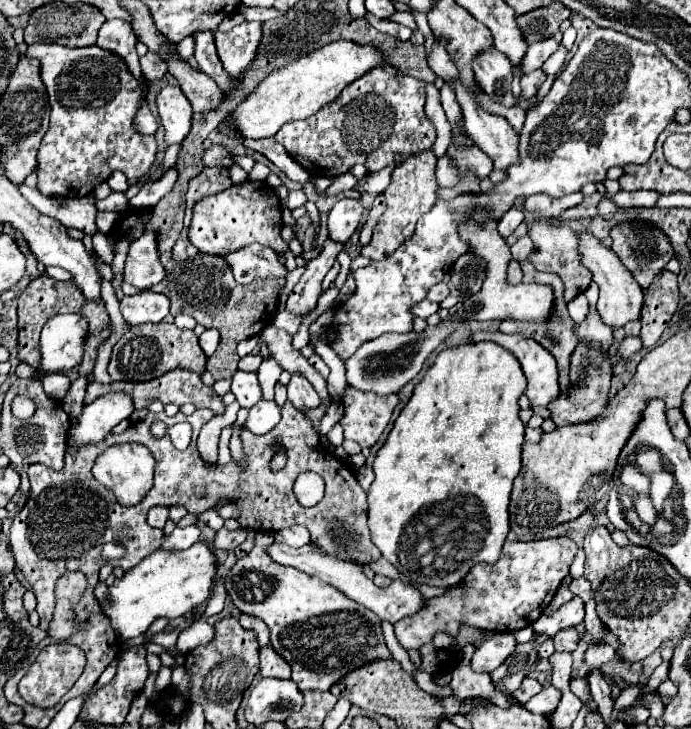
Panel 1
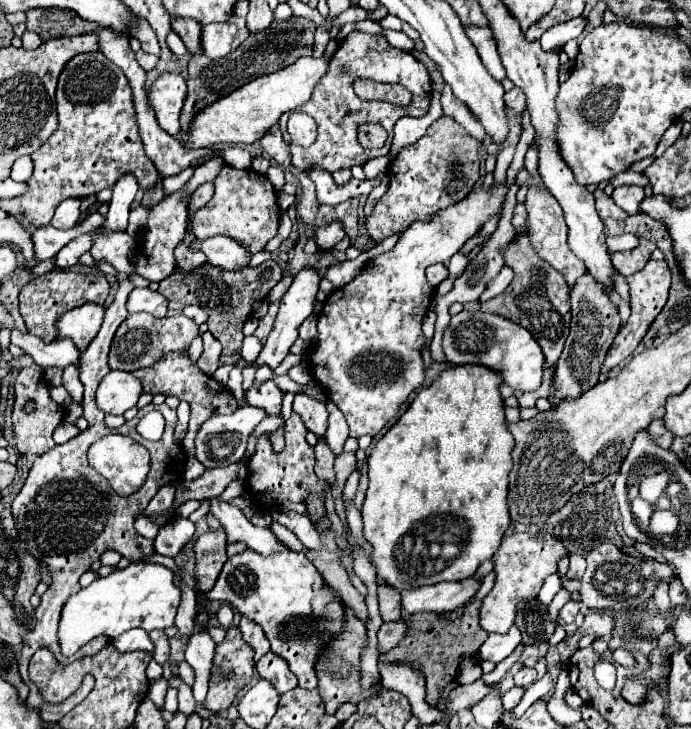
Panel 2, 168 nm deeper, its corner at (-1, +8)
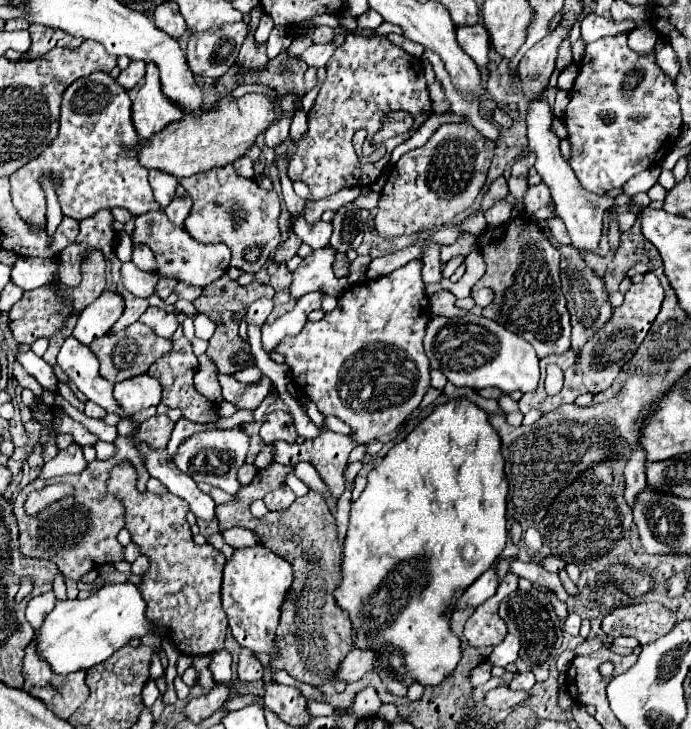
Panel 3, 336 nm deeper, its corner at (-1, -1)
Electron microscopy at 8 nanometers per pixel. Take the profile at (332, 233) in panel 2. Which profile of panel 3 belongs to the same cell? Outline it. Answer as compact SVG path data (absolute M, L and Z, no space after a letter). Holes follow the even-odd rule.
M331 246L323 250L315 250L311 256L303 258L299 268L293 272L293 282L289 288L289 294L299 300L301 296L317 290L325 290L325 294L331 294L335 298L341 296L341 292L349 290L349 282L345 278L335 278L331 266L333 266L335 250Z

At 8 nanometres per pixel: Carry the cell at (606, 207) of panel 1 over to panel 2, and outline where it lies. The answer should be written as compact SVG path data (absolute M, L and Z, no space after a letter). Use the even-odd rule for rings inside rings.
M623 185L614 189L613 201L627 213L627 215L635 215L639 211L641 201L645 199L643 187L635 187L635 185Z

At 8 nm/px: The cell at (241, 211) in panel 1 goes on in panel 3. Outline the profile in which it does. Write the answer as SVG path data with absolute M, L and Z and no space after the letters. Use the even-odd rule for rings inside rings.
M231 166L209 170L191 178L181 178L179 184L193 198L193 208L185 218L185 230L199 242L217 244L223 242L231 250L231 266L243 272L259 272L269 260L271 252L281 244L281 234L277 226L279 218L279 196L275 190L263 190L253 180L239 176ZM249 244L261 244L263 252L259 262L249 264L243 260L243 252Z

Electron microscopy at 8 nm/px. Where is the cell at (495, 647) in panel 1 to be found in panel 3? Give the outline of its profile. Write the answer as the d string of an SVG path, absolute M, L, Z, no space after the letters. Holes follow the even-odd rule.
M507 634L505 640L493 648L489 660L493 662L493 666L507 666L507 664L515 662L517 656L519 656L519 640L517 640L517 636Z

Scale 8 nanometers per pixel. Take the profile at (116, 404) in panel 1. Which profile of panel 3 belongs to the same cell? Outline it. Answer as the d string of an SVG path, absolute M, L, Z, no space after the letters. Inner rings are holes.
M139 374L125 382L115 384L115 400L127 414L137 414L161 402L161 384L149 374Z

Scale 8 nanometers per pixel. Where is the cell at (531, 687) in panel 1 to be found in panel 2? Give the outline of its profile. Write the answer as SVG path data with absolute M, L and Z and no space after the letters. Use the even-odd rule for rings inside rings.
M523 667L517 675L515 675L515 685L519 687L529 687L537 677L537 671L535 669L529 669L529 667Z

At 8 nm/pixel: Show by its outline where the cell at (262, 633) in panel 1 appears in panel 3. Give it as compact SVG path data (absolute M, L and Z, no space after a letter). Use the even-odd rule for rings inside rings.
M241 648L239 654L239 680L243 682L257 682L263 678L263 666L257 658L253 658L253 652L247 648Z

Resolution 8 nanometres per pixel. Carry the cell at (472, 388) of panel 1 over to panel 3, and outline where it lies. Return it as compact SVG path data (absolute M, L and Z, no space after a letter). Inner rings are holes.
M455 398L443 406L437 406L425 420L415 426L411 434L399 444L395 444L389 454L383 458L379 466L375 466L369 472L369 482L361 496L351 502L351 516L349 516L349 528L343 542L343 558L341 558L341 582L337 584L333 596L341 610L349 614L349 620L353 624L353 642L359 650L371 650L377 656L373 670L389 670L397 676L399 682L405 686L411 686L413 682L419 682L421 686L437 686L447 676L451 676L461 660L461 646L459 638L449 628L449 608L455 604L455 600L461 596L461 592L467 590L503 552L507 542L507 518L505 518L505 500L507 500L507 480L503 470L503 456L501 456L501 440L497 432L487 422L487 414L477 408L475 404L467 402L465 398Z

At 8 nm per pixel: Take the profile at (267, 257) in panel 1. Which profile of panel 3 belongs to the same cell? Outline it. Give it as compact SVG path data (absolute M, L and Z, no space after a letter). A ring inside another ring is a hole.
M151 210L147 214L135 216L135 228L131 232L131 240L133 240L133 246L141 244L141 246L151 248L151 252L155 254L157 266L159 266L157 268L159 276L169 276L189 286L205 288L207 284L211 284L213 280L221 278L227 272L229 260L231 260L231 252L225 244L201 244L193 240L187 234L187 230L177 228L177 224L173 224L165 216L163 210Z

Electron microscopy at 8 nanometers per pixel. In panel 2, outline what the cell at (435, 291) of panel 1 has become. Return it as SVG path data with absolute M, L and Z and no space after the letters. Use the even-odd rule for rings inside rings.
M443 263L431 265L431 267L427 269L427 279L429 279L429 285L431 285L431 287L437 287L447 275L449 275L449 273L447 273L447 267L445 267Z

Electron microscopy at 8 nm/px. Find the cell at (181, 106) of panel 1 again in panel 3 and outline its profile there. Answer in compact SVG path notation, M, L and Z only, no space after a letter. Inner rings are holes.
M147 64L145 84L139 88L131 108L131 120L139 138L153 136L155 132L171 124L173 120L179 120L181 116L183 112L175 104L171 104L161 92L157 66Z

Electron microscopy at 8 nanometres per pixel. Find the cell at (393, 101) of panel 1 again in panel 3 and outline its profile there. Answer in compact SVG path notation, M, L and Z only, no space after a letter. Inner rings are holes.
M347 34L343 46L339 46L327 62L327 78L319 88L319 96L309 110L309 130L301 142L283 142L275 148L277 154L291 152L289 162L289 178L301 180L309 186L311 194L309 200L327 198L343 188L363 188L371 186L383 172L389 162L389 156L395 146L409 140L413 132L427 120L431 110L431 100L427 92L427 80L423 74L423 66L419 58L413 58L403 48L391 44L385 36L361 36L361 34ZM405 110L413 116L413 126L407 134L395 136L385 142L387 154L377 164L361 164L351 138L353 134L363 128L369 134L377 134L381 130L381 122L389 112Z

